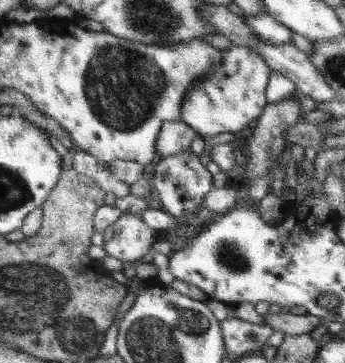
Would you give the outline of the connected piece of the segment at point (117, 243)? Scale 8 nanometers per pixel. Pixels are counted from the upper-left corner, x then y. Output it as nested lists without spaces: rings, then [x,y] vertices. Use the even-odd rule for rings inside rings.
[[[125,211],[114,224],[103,231],[102,247],[107,255],[122,262],[136,262],[152,248],[156,232],[142,220],[140,214]]]

